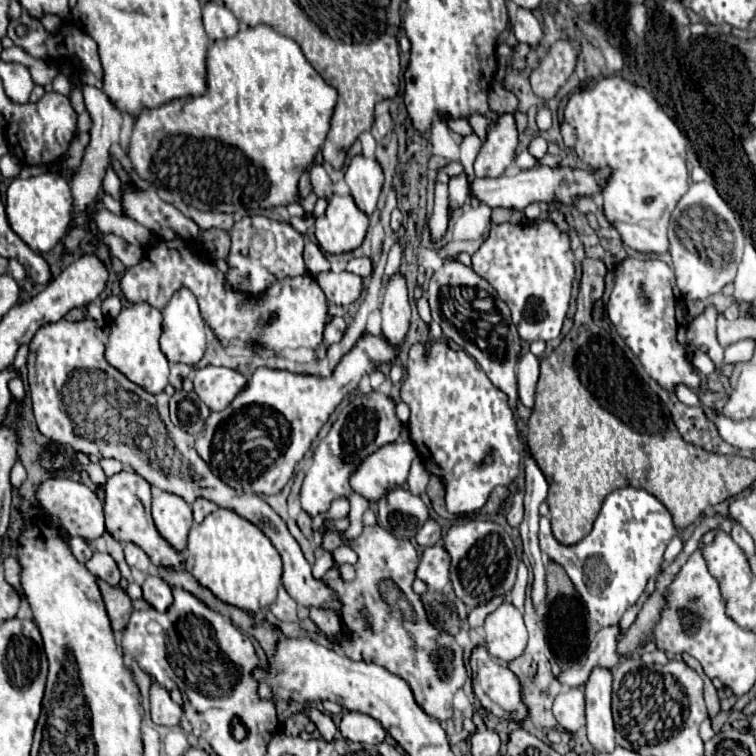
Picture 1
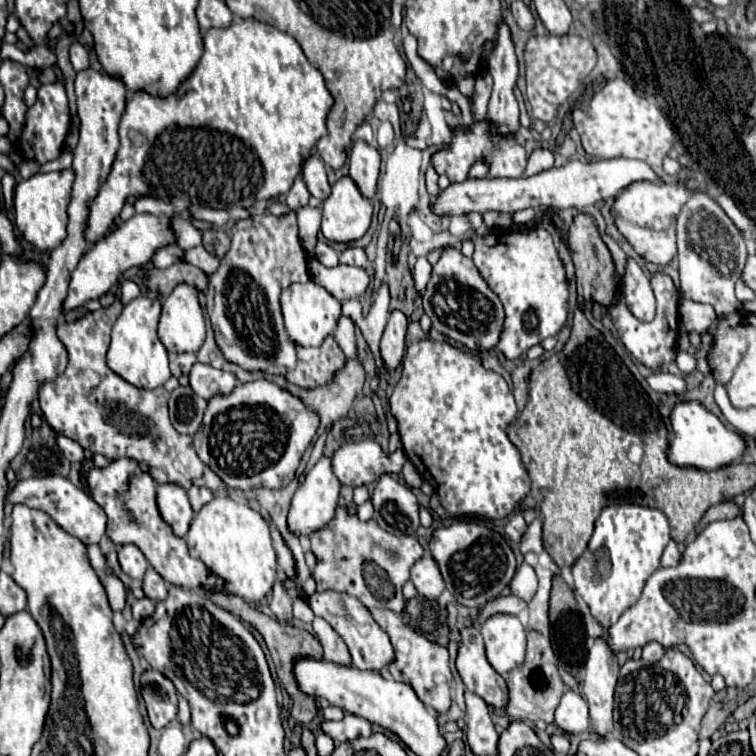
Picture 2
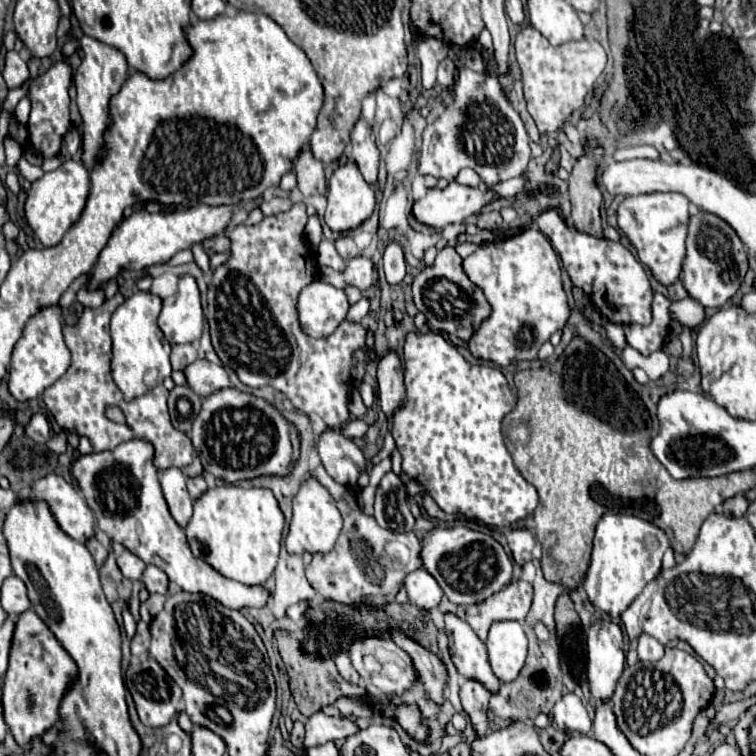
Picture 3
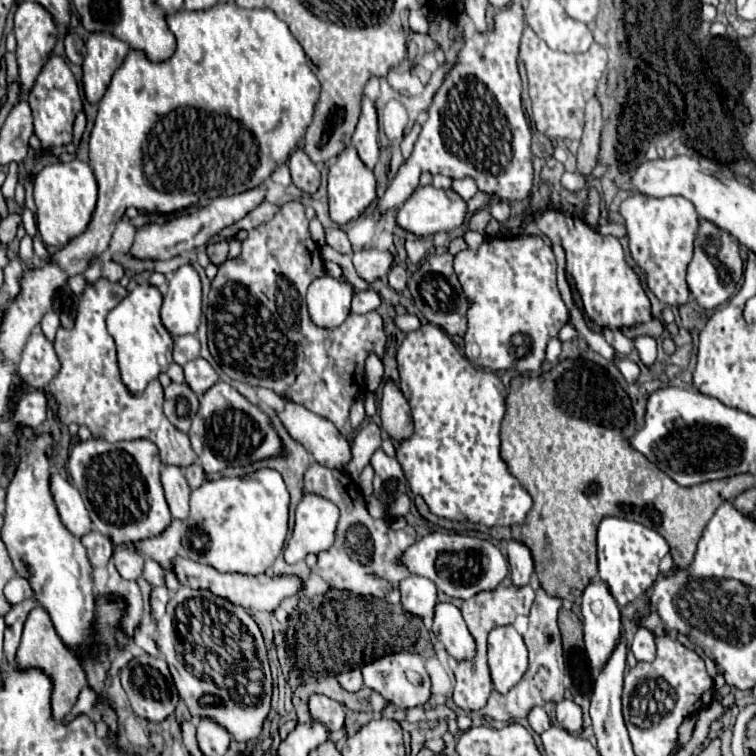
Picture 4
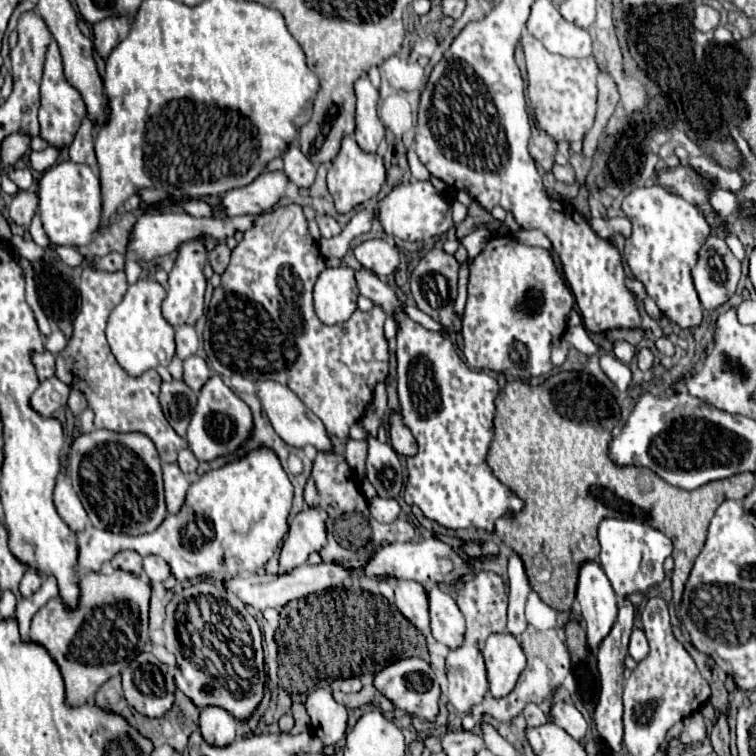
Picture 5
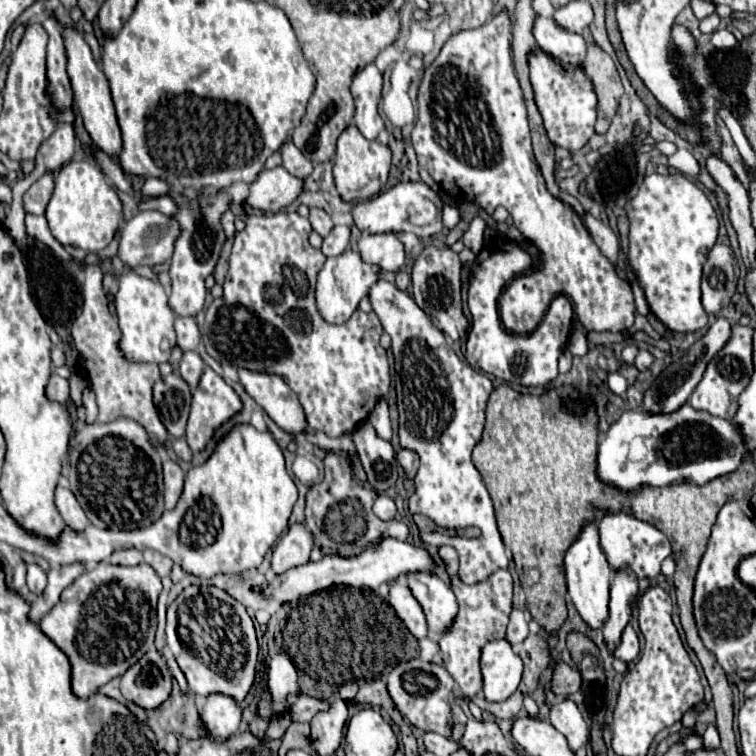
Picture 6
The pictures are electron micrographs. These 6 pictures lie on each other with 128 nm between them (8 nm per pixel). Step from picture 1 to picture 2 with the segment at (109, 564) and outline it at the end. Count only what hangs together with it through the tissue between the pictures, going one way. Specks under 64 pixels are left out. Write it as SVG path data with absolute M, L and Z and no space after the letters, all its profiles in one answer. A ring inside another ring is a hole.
M110 566L106 568L106 576L104 576L102 584L104 584L104 588L106 588L110 608L112 608L112 610L124 610L124 604L126 604L126 588L124 588L124 584L120 582L120 578L112 572Z

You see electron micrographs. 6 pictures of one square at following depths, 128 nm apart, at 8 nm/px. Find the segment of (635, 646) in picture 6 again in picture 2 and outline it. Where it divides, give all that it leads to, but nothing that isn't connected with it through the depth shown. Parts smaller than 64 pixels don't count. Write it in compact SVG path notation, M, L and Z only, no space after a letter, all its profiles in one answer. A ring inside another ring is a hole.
M650 642L642 648L642 658L644 660L660 660L664 656L664 648L658 642Z

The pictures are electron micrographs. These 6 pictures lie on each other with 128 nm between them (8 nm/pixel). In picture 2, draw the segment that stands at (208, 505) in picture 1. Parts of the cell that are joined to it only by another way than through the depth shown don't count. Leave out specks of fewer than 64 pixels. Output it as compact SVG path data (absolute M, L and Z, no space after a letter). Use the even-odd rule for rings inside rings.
M192 486L192 488L188 490L188 500L190 500L194 512L200 512L200 508L202 508L204 504L208 504L212 498L214 498L214 494L212 494L208 488L196 488L196 486Z

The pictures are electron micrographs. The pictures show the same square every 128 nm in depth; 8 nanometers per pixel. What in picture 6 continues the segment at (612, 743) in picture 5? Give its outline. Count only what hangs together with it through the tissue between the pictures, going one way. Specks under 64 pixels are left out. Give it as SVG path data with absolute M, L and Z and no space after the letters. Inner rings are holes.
M630 570L614 572L614 580L610 586L610 616L604 624L604 642L610 656L616 644L620 644L620 636L632 618L636 594L638 594L638 578Z

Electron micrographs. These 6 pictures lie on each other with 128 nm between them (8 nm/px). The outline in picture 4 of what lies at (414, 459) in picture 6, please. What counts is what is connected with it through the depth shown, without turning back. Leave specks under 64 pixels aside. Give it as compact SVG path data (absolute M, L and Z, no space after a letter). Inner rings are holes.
M392 380L384 382L382 400L380 400L380 418L384 430L390 434L392 440L400 442L412 436L412 414L410 404L404 398L400 386Z

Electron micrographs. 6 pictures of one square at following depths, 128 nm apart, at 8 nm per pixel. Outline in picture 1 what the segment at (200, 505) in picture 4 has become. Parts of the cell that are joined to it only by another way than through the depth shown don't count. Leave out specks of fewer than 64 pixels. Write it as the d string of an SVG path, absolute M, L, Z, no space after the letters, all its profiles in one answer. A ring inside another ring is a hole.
M220 508L204 518L204 522L194 524L188 534L188 548L186 548L186 570L208 588L216 598L232 604L244 612L260 612L268 608L276 600L276 592L282 578L282 560L272 542L264 536L260 528L250 524L248 520L240 518L236 512Z

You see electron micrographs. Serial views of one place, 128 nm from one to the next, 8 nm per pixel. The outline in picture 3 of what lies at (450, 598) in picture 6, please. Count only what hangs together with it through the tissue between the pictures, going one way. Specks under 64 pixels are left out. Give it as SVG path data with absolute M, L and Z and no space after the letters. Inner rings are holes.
M444 614L446 634L450 636L450 656L456 670L468 678L480 682L488 692L498 692L500 680L494 676L484 642L476 636L468 622L460 620L456 614Z

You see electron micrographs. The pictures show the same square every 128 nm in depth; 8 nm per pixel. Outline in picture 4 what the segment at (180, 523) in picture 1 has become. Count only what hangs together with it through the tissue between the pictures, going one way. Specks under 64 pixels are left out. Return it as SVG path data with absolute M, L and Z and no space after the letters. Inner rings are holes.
M164 466L162 468L162 486L164 486L164 494L166 494L166 502L170 506L172 518L186 520L190 486L184 478L184 472L176 466Z

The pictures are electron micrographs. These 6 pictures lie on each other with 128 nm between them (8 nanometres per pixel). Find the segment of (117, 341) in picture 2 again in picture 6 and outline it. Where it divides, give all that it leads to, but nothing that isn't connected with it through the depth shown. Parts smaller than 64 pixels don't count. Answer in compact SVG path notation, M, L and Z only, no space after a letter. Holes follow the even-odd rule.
M126 272L120 276L120 290L116 294L116 312L120 326L120 342L118 348L124 352L126 360L136 364L162 364L168 362L172 348L176 346L174 332L174 312L168 306L168 296L158 280L142 278L134 272Z

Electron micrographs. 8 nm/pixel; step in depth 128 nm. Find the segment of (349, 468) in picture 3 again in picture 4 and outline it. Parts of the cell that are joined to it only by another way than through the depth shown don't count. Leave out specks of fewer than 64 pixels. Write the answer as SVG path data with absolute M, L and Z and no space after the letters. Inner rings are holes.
M286 400L286 410L278 412L282 424L294 440L298 440L318 464L326 468L346 470L346 464L352 458L350 442L346 436L336 432L336 426L330 420L316 416L300 404Z

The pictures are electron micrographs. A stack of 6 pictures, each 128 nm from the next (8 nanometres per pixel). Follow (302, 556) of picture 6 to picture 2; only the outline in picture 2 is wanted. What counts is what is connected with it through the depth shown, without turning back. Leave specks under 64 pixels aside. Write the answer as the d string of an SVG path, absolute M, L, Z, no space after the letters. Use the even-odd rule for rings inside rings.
M322 456L316 466L308 472L304 484L296 490L294 498L292 498L292 506L290 506L290 514L288 514L288 526L292 532L296 534L310 534L318 528L322 528L336 510L336 500L338 500L338 492L340 492L340 482L332 472L332 456Z

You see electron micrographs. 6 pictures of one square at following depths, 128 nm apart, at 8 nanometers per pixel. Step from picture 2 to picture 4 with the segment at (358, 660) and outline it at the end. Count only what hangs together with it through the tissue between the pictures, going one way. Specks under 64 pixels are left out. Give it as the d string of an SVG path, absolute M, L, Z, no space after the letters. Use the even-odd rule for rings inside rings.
M394 652L394 654L386 654L378 660L372 660L372 662L362 666L362 676L364 676L364 686L376 690L388 702L402 706L402 708L426 704L428 698L430 698L428 672L424 668L422 658L418 654L412 654L412 652Z

